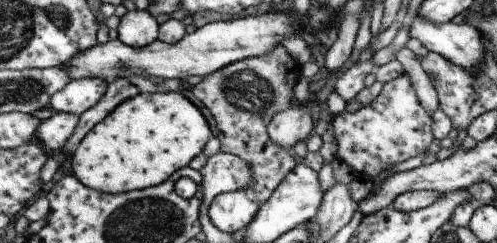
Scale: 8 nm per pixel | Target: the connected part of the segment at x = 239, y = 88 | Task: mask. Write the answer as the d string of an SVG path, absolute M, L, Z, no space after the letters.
M280 45L263 57L249 58L203 77L203 81L193 90L217 121L221 150L238 155L252 164L256 182L249 188L257 194L261 206L270 202L286 177L299 165L292 152L273 141L269 126L277 114L295 106L295 88L302 80L303 72L304 66L298 60L294 61L286 46Z

